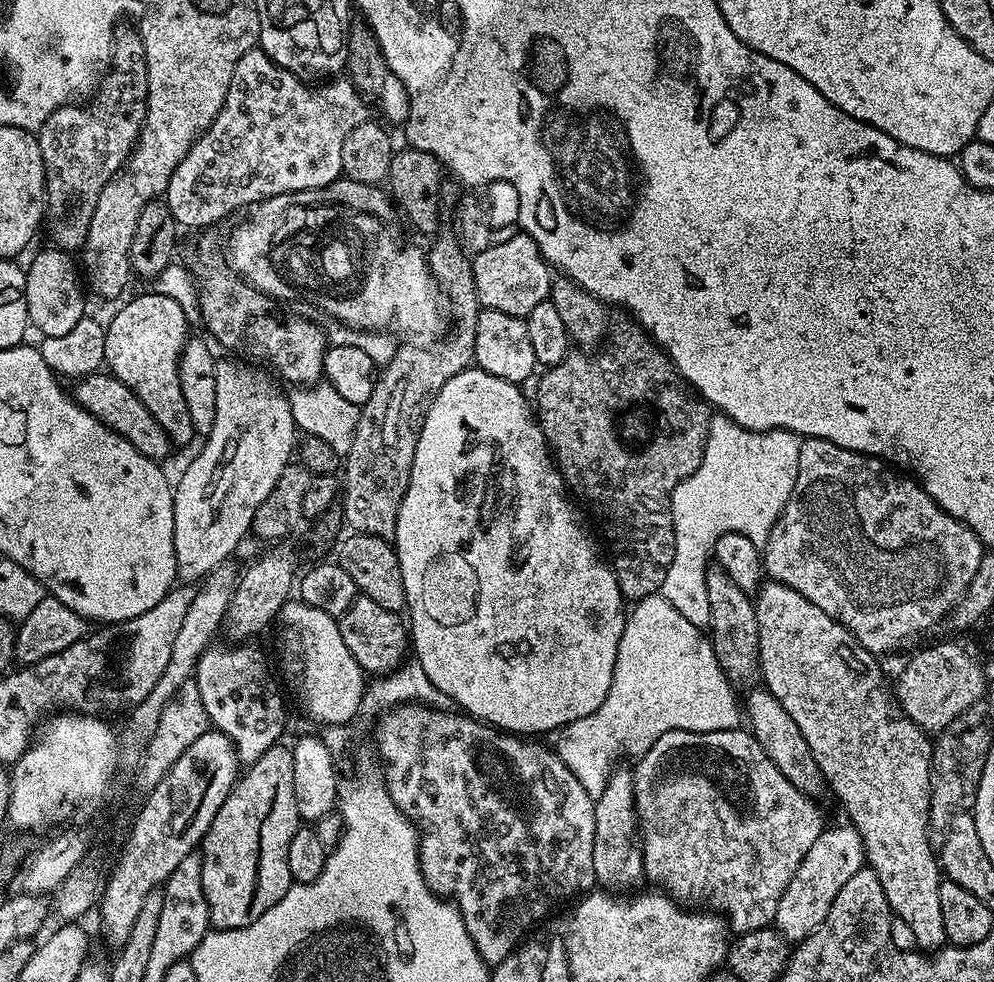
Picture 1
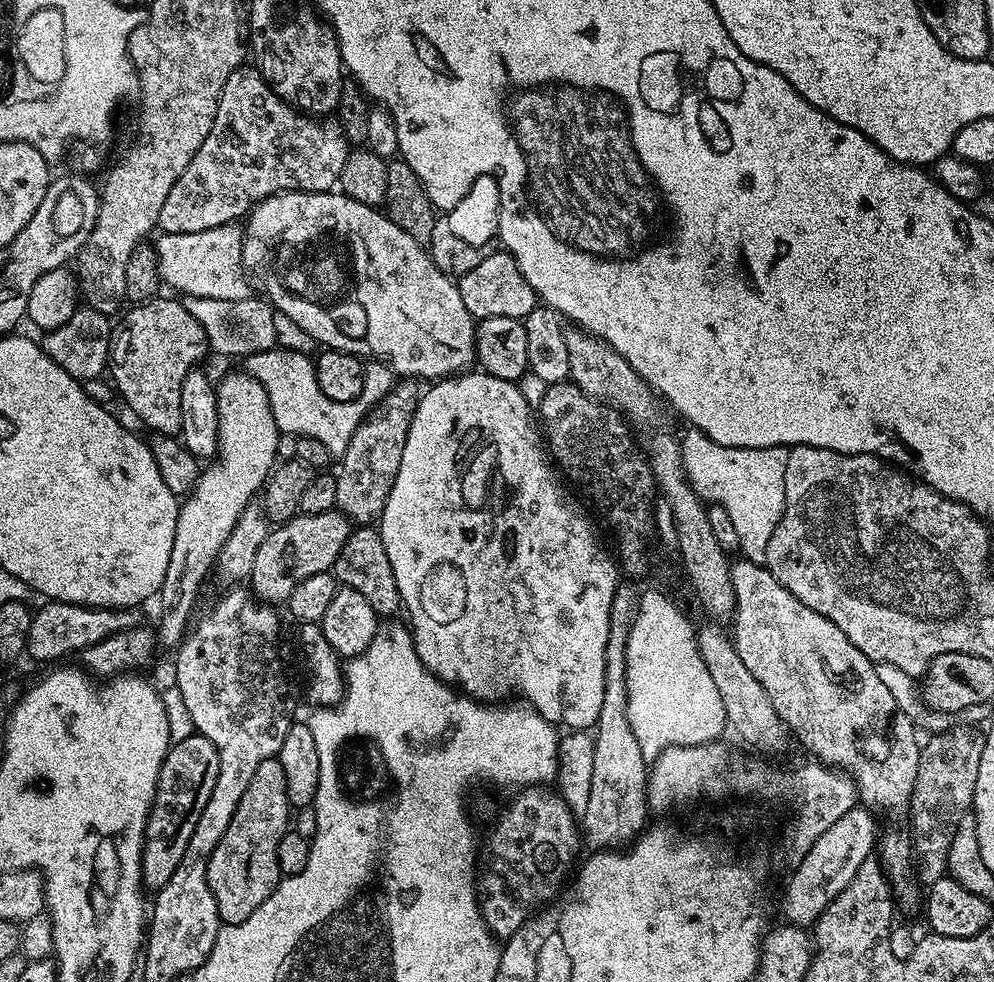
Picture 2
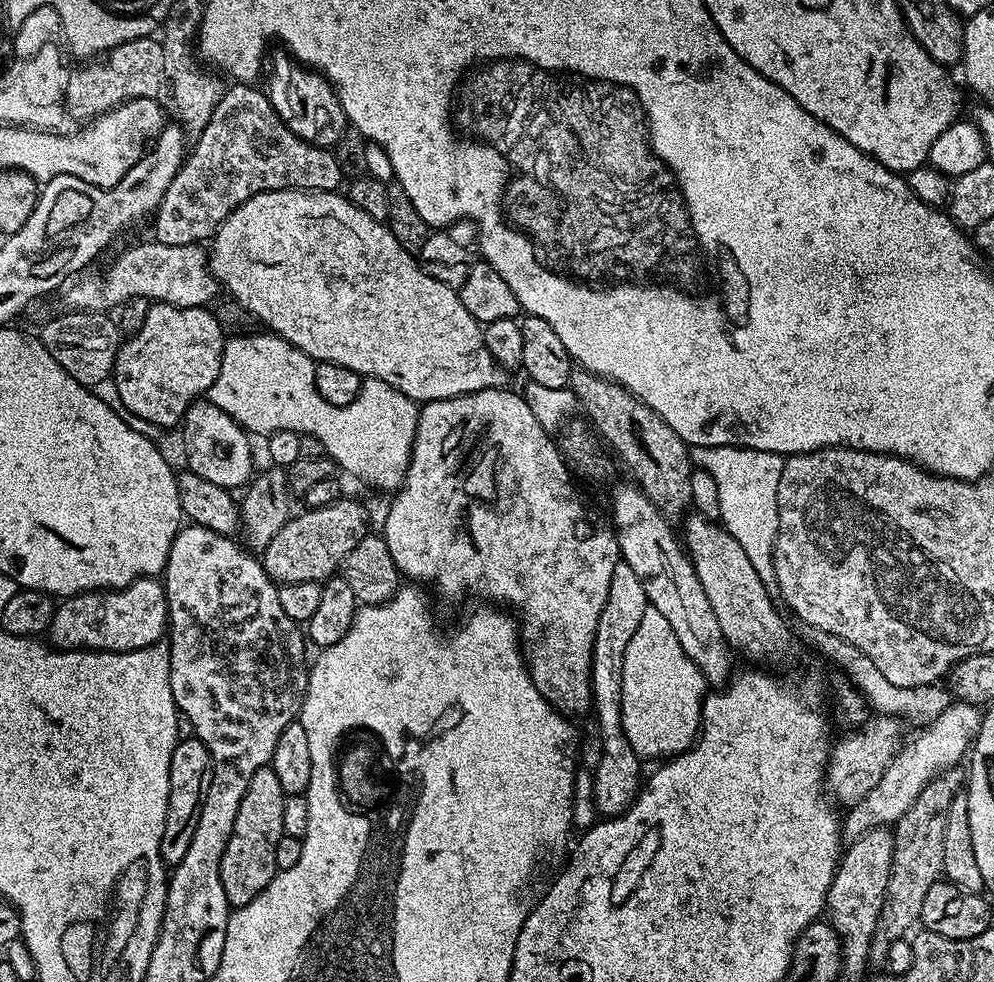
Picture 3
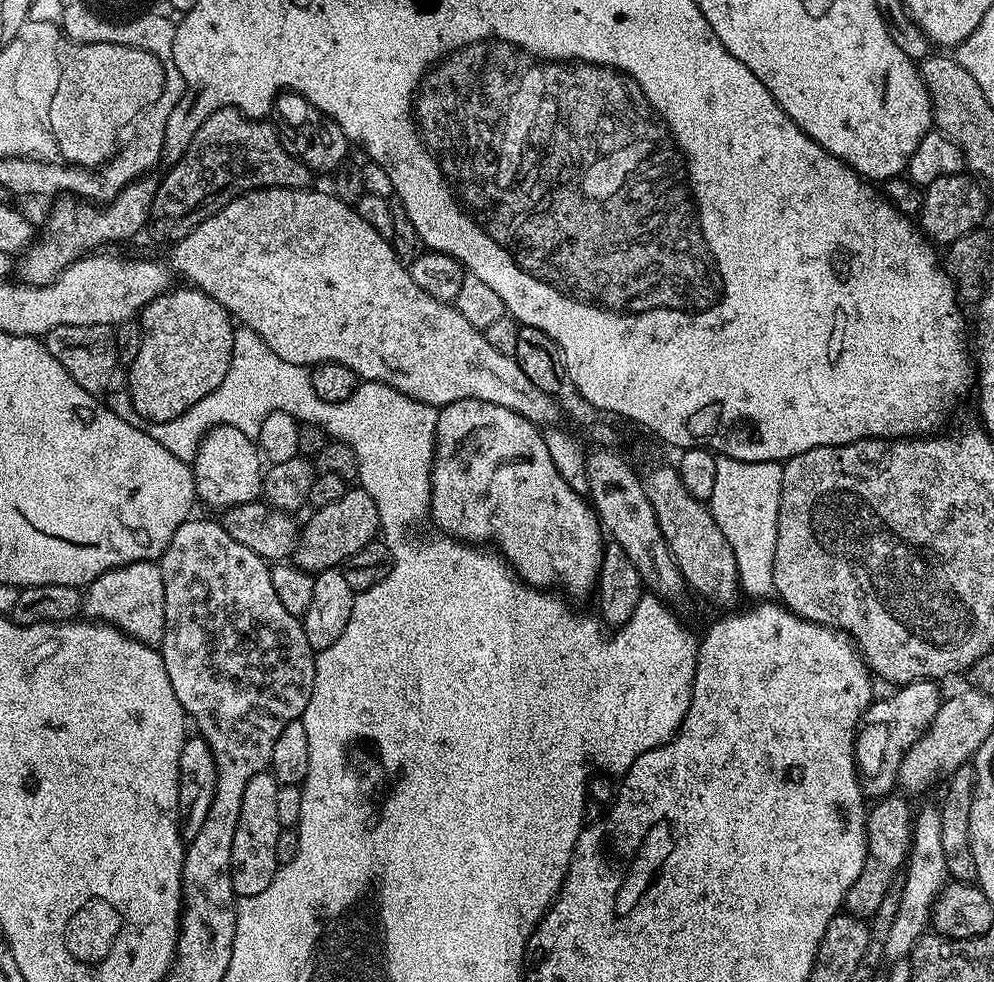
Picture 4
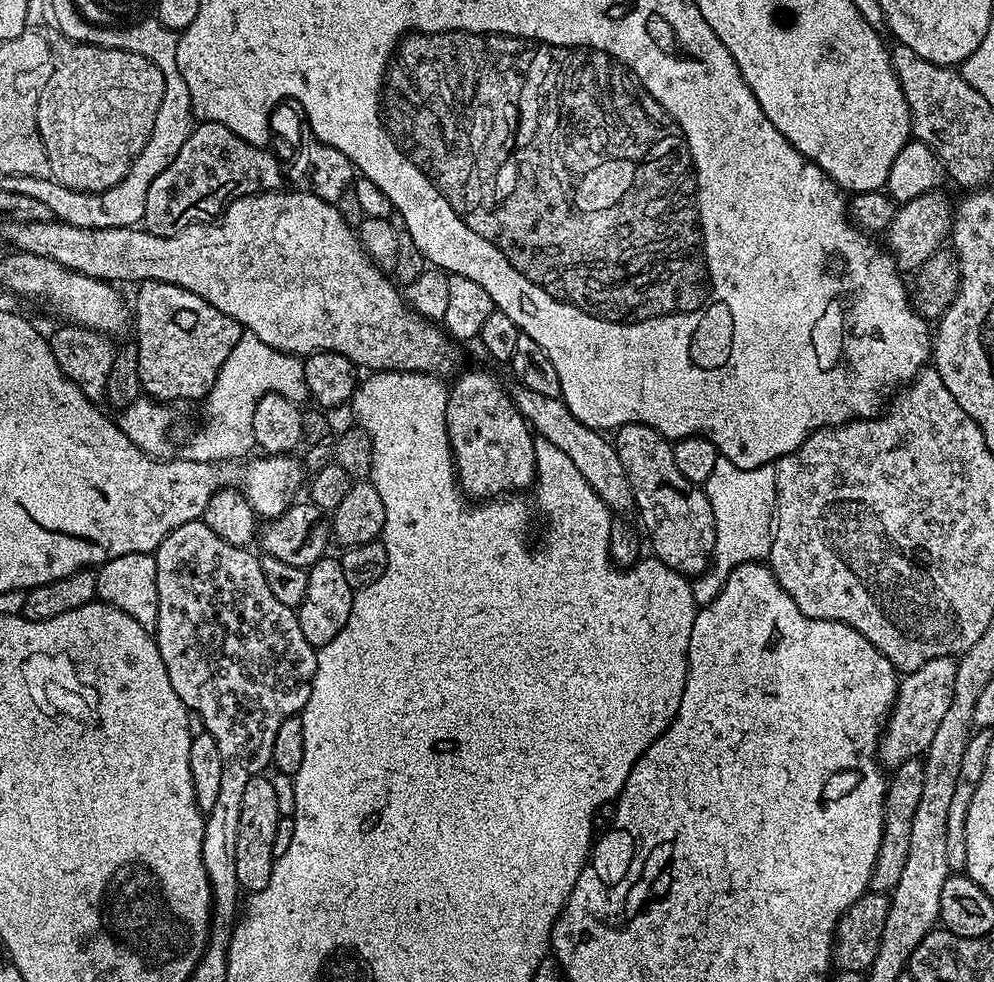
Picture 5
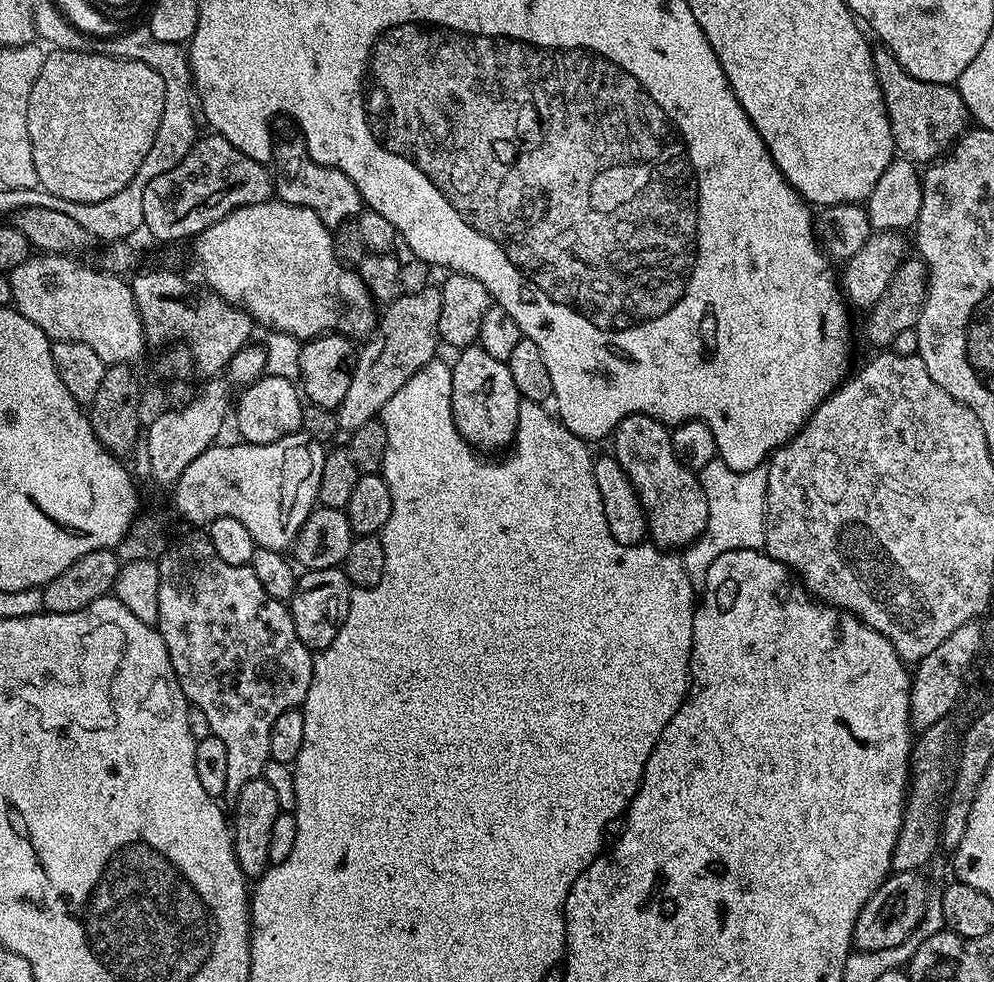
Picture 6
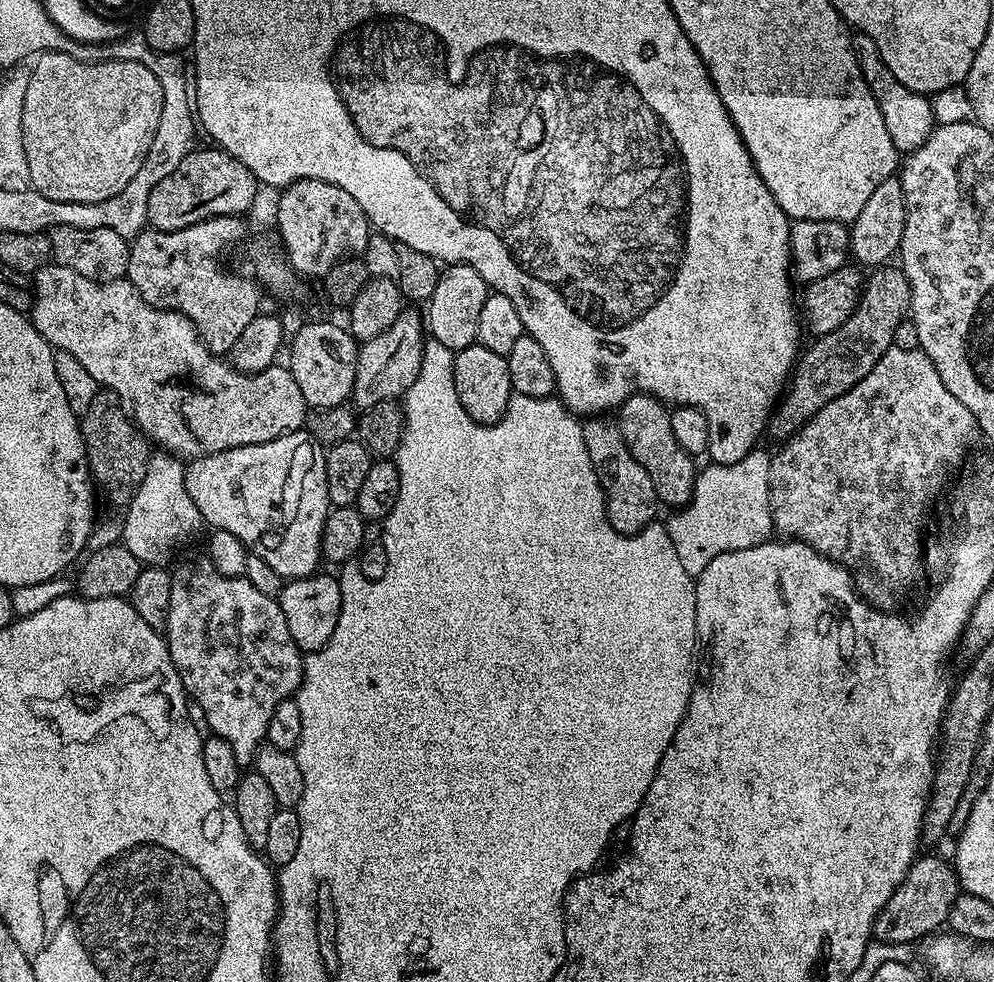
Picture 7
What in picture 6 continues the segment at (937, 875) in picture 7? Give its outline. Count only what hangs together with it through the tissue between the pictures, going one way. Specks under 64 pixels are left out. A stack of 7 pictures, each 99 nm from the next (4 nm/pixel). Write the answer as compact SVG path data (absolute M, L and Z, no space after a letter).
M898 872L889 875L888 879L882 882L882 886L878 886L876 893L866 902L866 906L862 906L858 922L854 926L852 943L859 951L889 949L890 946L901 945L910 938L926 914L930 884L922 877L920 872Z

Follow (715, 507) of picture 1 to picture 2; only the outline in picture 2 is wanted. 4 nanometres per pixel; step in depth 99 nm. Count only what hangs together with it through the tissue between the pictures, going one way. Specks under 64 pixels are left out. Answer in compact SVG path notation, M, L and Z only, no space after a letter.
M688 430L680 440L680 453L684 459L684 469L692 488L701 500L711 502L726 514L730 514L730 522L734 522L734 530L738 530L740 539L739 551L748 558L763 558L766 554L766 542L770 542L770 534L778 526L784 513L786 502L786 462L789 449L784 446L774 448L727 448L714 442L704 432Z

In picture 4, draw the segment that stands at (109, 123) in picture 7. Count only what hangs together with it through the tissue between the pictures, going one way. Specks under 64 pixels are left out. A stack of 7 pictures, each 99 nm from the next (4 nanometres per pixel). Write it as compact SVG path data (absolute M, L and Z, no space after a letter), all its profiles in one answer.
M94 42L93 44L81 44L73 47L73 52L63 61L61 78L58 81L58 90L55 91L54 100L50 107L50 127L54 132L54 138L58 142L60 160L75 164L78 168L99 169L108 163L118 151L116 139L120 131L139 117L151 104L162 99L164 94L164 67L154 54L150 54L141 48L131 49L130 56L136 61L132 64L132 89L128 96L124 96L124 68L120 60L112 56L108 60L108 52L116 52L118 46L114 42Z

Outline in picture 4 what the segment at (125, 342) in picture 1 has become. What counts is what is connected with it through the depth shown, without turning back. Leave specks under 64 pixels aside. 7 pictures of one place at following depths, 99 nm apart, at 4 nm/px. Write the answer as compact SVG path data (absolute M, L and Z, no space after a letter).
M191 286L183 287L163 292L161 296L149 302L138 317L142 330L142 347L138 349L138 358L134 358L134 362L127 369L126 395L132 409L154 424L178 418L186 410L190 410L194 402L206 398L206 394L210 394L210 390L214 390L222 382L222 378L226 378L226 370L232 357L234 346L232 317L205 292L198 292Z

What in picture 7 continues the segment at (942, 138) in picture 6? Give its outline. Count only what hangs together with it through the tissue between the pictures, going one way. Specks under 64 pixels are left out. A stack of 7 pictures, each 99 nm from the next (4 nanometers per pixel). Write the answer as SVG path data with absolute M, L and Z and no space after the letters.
M856 32L853 35L852 49L856 51L862 78L866 78L866 86L870 86L870 94L874 94L874 102L878 102L878 110L882 110L882 122L886 122L886 134L890 134L890 142L894 142L897 153L907 154L918 146L922 146L938 124L938 119L936 120L935 114L932 113L932 104L928 101L931 99L923 92L915 92L902 86L902 82L898 82L898 78L894 78L890 66L886 66L886 62L882 62L882 54L878 50L874 38L870 38L865 32Z

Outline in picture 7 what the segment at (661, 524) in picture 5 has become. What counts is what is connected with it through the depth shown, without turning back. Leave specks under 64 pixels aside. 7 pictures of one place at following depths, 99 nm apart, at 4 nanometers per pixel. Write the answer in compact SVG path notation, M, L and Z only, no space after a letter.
M635 392L620 405L618 423L630 454L634 454L634 458L646 466L646 474L650 474L650 482L654 482L657 501L661 505L684 506L692 498L698 464L686 450L682 450L682 446L678 446L674 430L670 430L668 414L669 409L663 400L654 398L647 392Z

